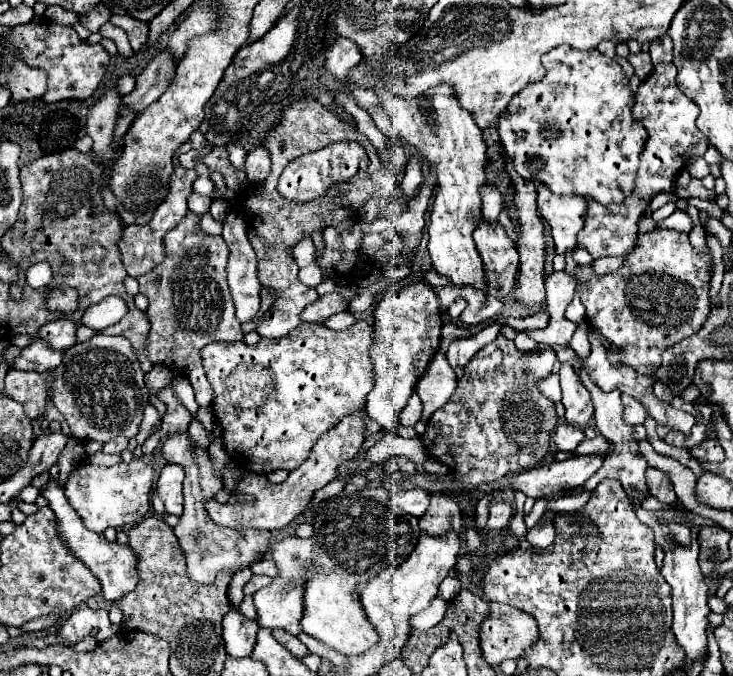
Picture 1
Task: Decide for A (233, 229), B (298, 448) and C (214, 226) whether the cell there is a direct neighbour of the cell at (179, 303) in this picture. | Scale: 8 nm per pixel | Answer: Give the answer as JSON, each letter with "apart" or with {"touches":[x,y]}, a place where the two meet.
{"A":{"touches":[227,281]},"B":{"touches":[203,365]},"C":{"touches":[203,231]}}

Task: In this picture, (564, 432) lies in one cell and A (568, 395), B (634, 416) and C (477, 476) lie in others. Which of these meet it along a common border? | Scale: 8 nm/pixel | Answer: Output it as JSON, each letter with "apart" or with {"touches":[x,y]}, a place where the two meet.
{"A":{"touches":[573,425]},"B":"apart","C":{"touches":[555,429]}}

